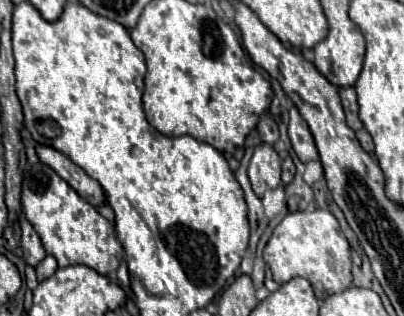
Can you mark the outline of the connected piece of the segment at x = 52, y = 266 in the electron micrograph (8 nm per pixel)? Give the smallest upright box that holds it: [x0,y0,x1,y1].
[36,255,58,281]

